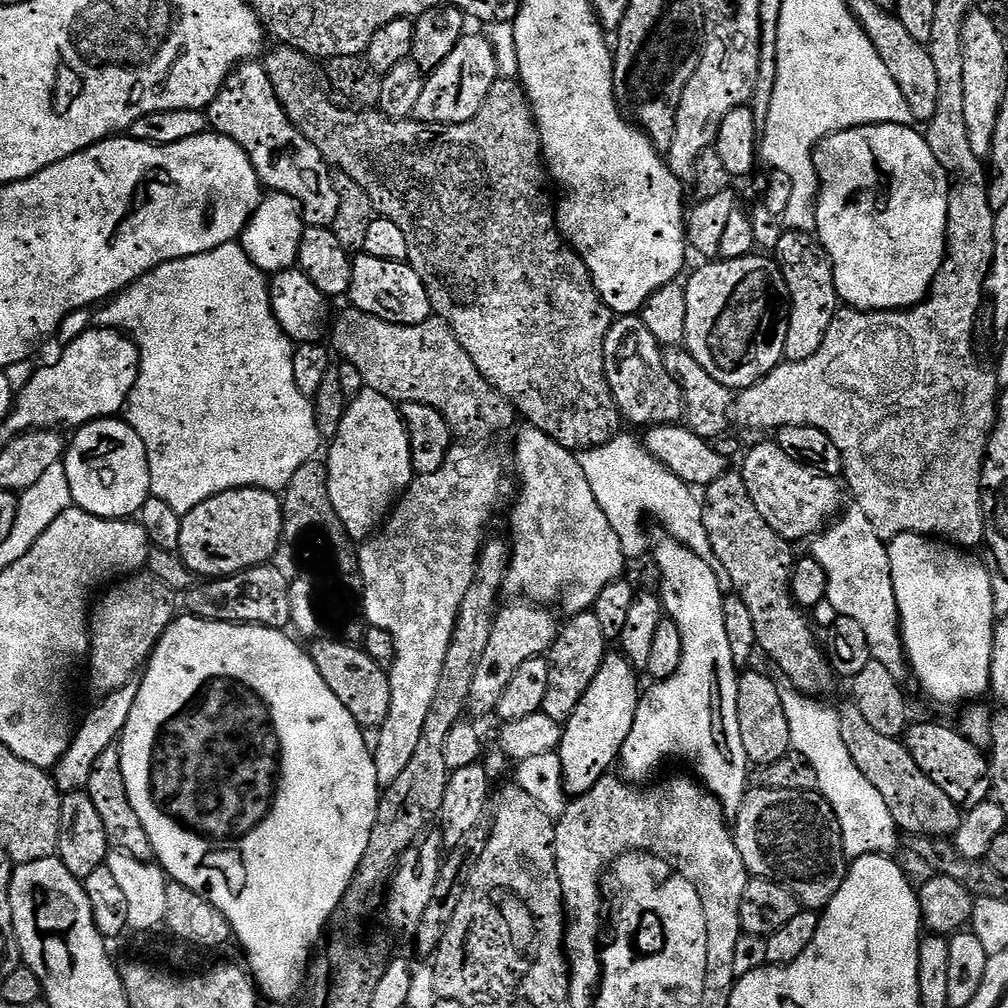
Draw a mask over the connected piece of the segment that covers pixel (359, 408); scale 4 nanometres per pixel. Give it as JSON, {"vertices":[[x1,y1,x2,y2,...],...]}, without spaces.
{"vertices":[[364,388,347,401,340,428,336,431,336,435,331,437,330,444,332,449,329,450,328,456,326,455,326,463,330,502,334,506,334,514,338,514,342,526,353,541,363,542,383,525,398,497,408,491,408,486,414,479,410,438,404,420,400,416,399,407,382,394]]}

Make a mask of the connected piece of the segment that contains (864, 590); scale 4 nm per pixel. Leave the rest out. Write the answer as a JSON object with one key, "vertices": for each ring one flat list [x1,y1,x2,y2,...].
{"vertices":[[849,507,849,512,841,511,811,541,810,554,826,570,828,579,827,607,833,608,836,616,854,618,870,642,873,657,883,658,887,668,899,669,902,664,902,644,900,639,900,615,892,571,888,557,888,545,874,534,870,518,862,514,858,507]]}

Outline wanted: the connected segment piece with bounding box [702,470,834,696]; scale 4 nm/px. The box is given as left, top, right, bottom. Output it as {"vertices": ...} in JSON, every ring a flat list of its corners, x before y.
{"vertices":[[725,472,705,487,703,525,710,537,711,550,730,574,733,591,742,598,753,615,756,645,788,676,789,685,804,695,818,696,832,688,834,673,827,655,814,642,805,618,805,609,792,597,790,572,794,562,791,543,782,539,754,504,743,475]]}

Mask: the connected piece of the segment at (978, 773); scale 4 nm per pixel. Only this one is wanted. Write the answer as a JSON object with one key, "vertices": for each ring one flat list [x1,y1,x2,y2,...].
{"vertices":[[924,720,921,724,909,723,902,742,910,750,910,758,918,762,918,770,930,778,930,782,938,782,946,794,961,809,967,810,978,806,983,800,992,796,992,779,988,756,974,742,970,742,955,727,947,728,944,724,931,724]]}

